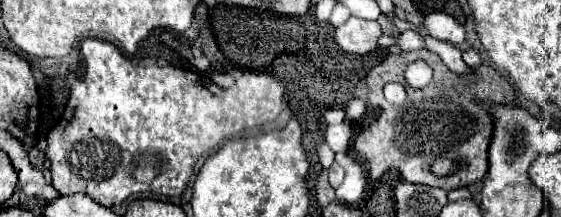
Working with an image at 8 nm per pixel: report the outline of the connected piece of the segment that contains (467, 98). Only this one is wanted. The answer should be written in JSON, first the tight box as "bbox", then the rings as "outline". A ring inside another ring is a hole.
{"bbox":[354,49,516,191],"outline":[[[418,49],[412,53],[388,55],[366,75],[366,79],[370,85],[370,103],[376,103],[380,107],[380,117],[356,137],[354,149],[368,161],[370,179],[378,179],[390,169],[398,169],[404,181],[452,191],[458,187],[468,187],[470,183],[476,183],[486,175],[492,117],[484,107],[474,103],[474,97],[512,103],[516,97],[514,87],[500,75],[500,71],[488,65],[480,65],[472,67],[468,75],[460,77],[458,73],[452,73],[436,53],[430,53],[428,49]],[[416,59],[424,59],[434,69],[432,81],[424,89],[408,87],[406,101],[402,105],[390,105],[382,95],[386,81],[404,81],[402,73],[406,65]],[[438,157],[458,161],[460,171],[446,177],[436,177],[430,167]]]}

